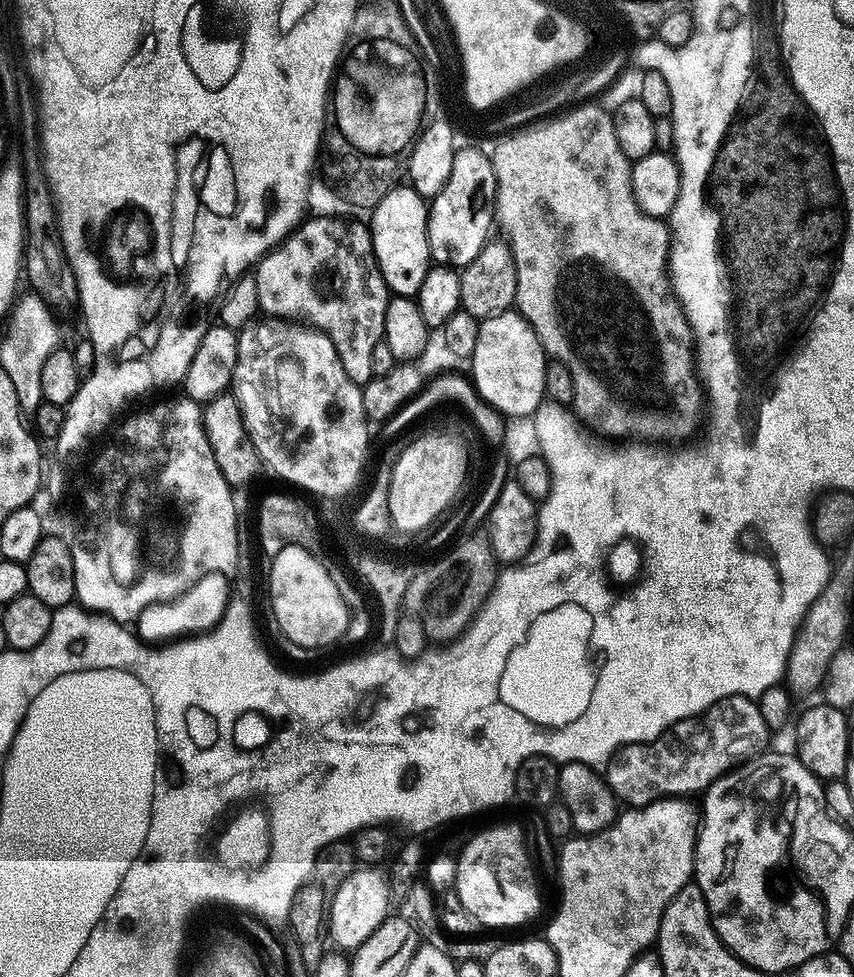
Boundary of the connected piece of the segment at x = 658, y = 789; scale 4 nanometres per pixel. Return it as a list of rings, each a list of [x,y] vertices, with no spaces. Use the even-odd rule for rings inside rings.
[[[727,696],[701,715],[679,720],[657,740],[618,749],[606,765],[606,779],[624,806],[644,808],[655,800],[688,798],[691,792],[703,793],[724,773],[763,753],[768,737],[770,731],[757,701],[747,696]]]

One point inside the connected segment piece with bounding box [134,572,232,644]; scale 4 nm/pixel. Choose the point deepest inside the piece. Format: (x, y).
(200, 607)

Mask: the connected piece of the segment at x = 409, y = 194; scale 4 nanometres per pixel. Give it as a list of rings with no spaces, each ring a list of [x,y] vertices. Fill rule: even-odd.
[[[397,186],[371,209],[370,227],[372,229],[372,253],[380,267],[382,278],[388,284],[389,293],[398,296],[415,297],[416,291],[422,286],[422,278],[426,278],[432,260],[432,251],[428,245],[428,210],[425,197],[417,194],[411,186]]]

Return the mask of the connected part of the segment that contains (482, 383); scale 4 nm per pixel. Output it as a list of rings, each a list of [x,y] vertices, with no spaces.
[[[515,310],[494,314],[480,321],[478,343],[474,345],[474,354],[470,358],[470,380],[477,394],[505,418],[531,417],[545,403],[544,379],[549,361],[546,359],[546,348],[544,352],[540,343],[541,337]]]

